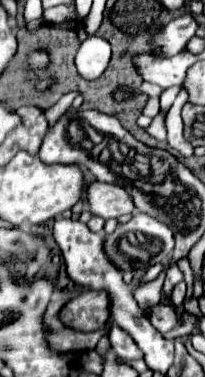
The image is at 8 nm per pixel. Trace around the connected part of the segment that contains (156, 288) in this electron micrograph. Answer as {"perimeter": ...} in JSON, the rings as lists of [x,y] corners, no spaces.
{"perimeter":[[[165,272],[157,278],[157,280],[153,280],[153,282],[149,282],[149,284],[145,284],[143,288],[139,288],[139,290],[135,290],[135,300],[137,300],[137,304],[139,304],[139,308],[141,308],[141,312],[145,314],[145,318],[149,318],[149,314],[151,314],[151,308],[153,306],[157,306],[159,302],[161,302],[161,286],[163,286],[163,276],[165,276]]]}

